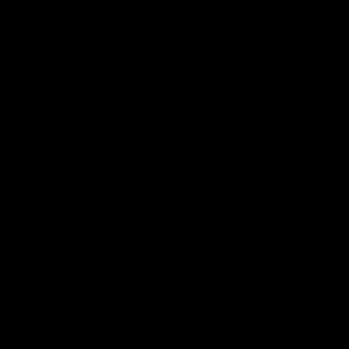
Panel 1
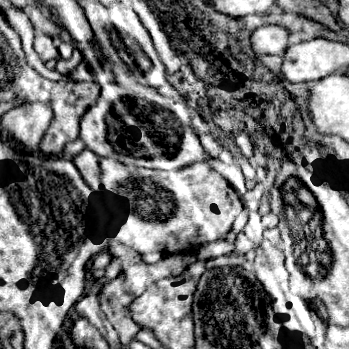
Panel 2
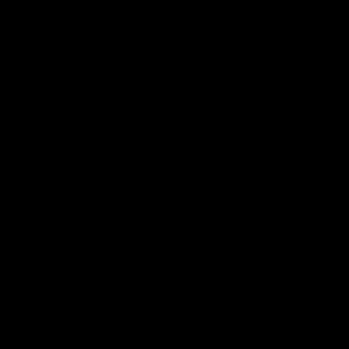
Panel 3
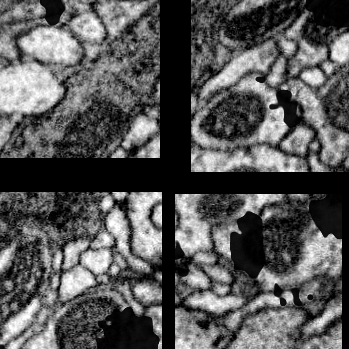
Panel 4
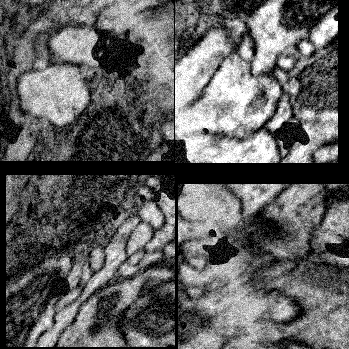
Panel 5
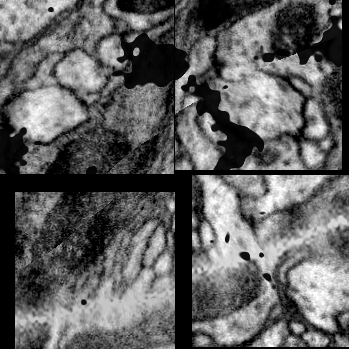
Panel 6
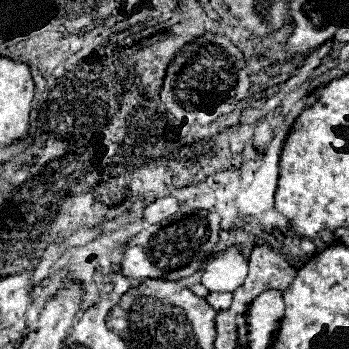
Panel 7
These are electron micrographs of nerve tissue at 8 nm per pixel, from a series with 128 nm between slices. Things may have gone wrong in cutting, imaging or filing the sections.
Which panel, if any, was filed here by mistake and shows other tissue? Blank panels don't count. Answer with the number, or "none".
7

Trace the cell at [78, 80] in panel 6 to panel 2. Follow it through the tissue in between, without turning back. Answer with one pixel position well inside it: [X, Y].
[309, 61]

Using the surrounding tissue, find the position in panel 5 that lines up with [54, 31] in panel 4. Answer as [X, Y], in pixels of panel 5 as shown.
[68, 30]

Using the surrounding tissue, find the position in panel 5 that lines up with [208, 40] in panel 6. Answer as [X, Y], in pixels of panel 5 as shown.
[242, 18]

